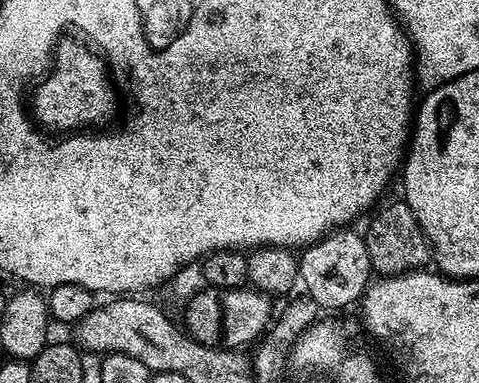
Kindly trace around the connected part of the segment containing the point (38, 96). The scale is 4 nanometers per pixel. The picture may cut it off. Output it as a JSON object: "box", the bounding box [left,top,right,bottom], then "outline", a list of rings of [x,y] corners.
{"box":[32,38,117,133],"outline":[[[69,38],[58,42],[51,55],[51,70],[32,88],[32,118],[42,128],[61,131],[57,133],[81,133],[86,129],[104,128],[109,125],[104,123],[111,122],[117,111],[117,95],[113,92],[115,83],[111,72],[104,58],[92,46]]]}

